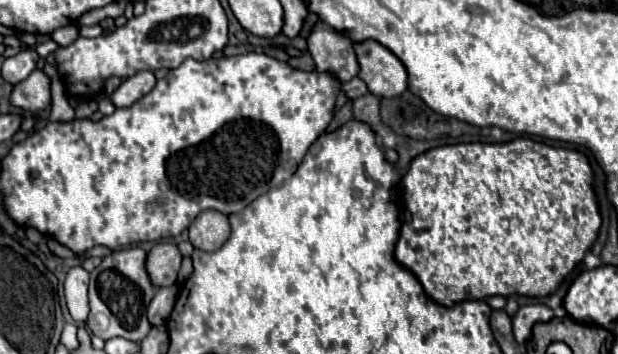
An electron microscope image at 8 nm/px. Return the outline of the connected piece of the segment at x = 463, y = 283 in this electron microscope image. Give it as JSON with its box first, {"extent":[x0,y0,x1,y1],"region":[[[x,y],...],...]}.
{"extent":[395,138,601,306],"region":[[[515,138],[505,144],[481,144],[481,142],[469,142],[469,144],[453,144],[453,146],[439,146],[431,148],[419,156],[415,156],[407,168],[407,172],[401,176],[399,184],[399,238],[395,244],[395,260],[407,268],[425,288],[425,292],[441,306],[453,306],[463,300],[485,300],[489,296],[511,296],[511,294],[525,294],[525,296],[549,296],[557,290],[561,280],[583,260],[583,256],[589,252],[591,244],[597,238],[601,216],[599,206],[593,194],[593,170],[585,158],[585,154],[571,150],[571,148],[555,148],[547,146],[543,142],[531,140],[531,138]]]}

